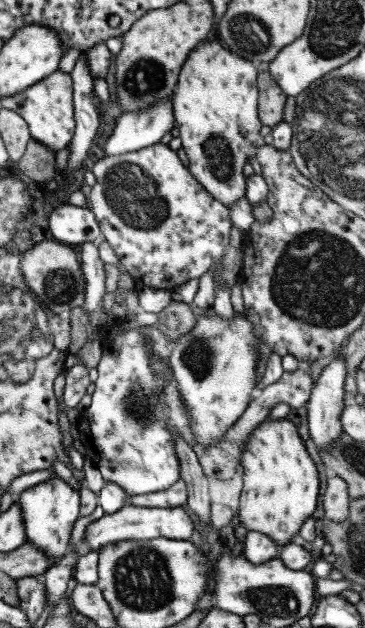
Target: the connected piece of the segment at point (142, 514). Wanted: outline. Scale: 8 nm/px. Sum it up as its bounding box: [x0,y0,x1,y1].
[83,503,195,551]

